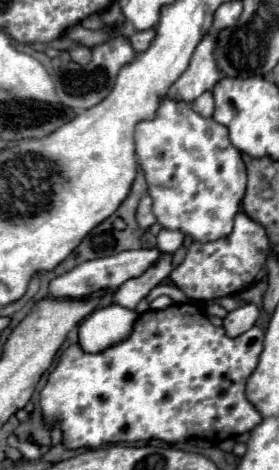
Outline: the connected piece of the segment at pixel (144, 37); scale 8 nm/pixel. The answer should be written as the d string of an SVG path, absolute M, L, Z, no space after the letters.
M156 28L142 30L142 32L134 32L134 34L130 36L130 44L132 44L132 48L134 48L136 52L144 52L144 50L150 46L150 42L154 40L154 36L156 36Z

